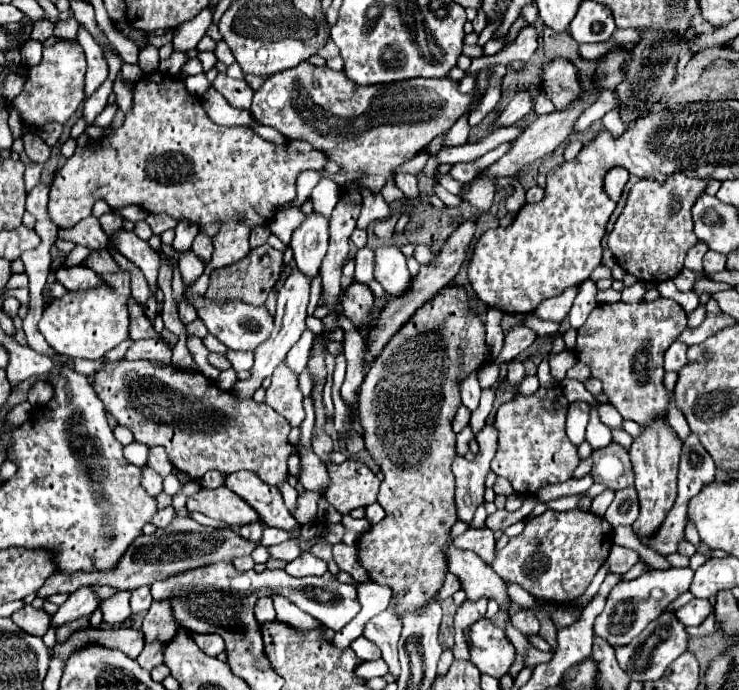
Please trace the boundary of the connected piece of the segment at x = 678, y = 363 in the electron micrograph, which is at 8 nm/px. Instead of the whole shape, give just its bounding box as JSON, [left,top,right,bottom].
[665,341,687,371]

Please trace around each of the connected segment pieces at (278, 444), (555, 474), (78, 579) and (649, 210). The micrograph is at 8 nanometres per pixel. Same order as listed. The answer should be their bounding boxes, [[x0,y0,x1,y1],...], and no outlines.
[[91,361,297,485],[491,389,579,495],[37,517,255,599],[607,173,707,285]]

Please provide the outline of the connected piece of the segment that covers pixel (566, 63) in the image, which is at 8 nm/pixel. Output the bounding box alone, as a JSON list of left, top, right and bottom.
[543,59,583,111]

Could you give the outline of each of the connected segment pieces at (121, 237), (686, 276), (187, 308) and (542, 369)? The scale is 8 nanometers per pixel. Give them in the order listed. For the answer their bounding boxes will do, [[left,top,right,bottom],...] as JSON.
[[111,229,161,289],[673,269,695,293],[179,301,197,323],[537,355,558,388]]

